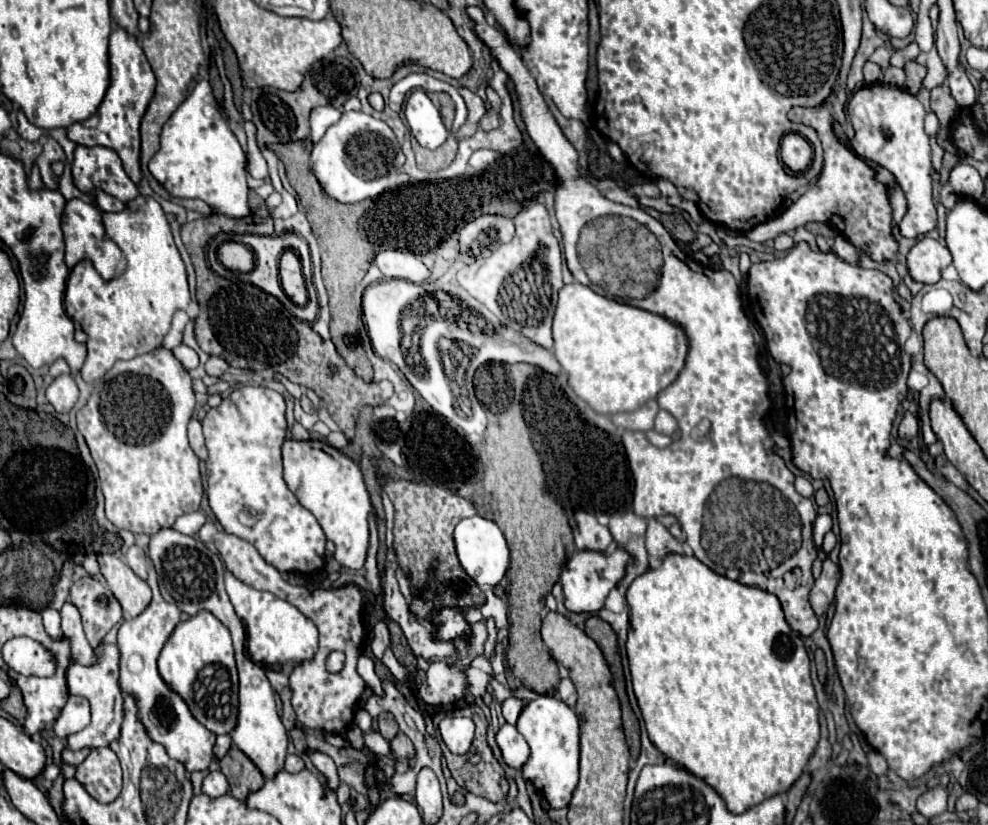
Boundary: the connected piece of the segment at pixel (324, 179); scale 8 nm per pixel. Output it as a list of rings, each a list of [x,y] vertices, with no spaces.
[[[345,111],[311,151],[311,167],[317,181],[329,197],[341,203],[359,203],[387,191],[393,175],[403,167],[403,161],[391,127],[363,111]]]

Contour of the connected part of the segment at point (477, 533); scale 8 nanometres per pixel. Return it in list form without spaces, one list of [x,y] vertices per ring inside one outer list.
[[[475,515],[457,523],[453,539],[455,539],[459,563],[467,571],[469,577],[477,585],[491,585],[491,587],[499,585],[499,581],[505,577],[507,567],[509,567],[509,547],[501,529],[493,521]]]

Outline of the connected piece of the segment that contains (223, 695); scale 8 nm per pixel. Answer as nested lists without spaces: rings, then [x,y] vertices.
[[[199,611],[173,629],[159,655],[159,673],[187,701],[193,717],[209,731],[217,735],[233,731],[237,725],[237,667],[231,633],[213,613]]]

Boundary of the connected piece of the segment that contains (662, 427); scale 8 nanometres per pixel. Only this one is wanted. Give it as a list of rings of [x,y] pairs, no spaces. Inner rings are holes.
[[[659,411],[655,417],[655,431],[663,433],[663,435],[673,435],[673,431],[677,429],[677,421],[671,413],[667,411]]]

